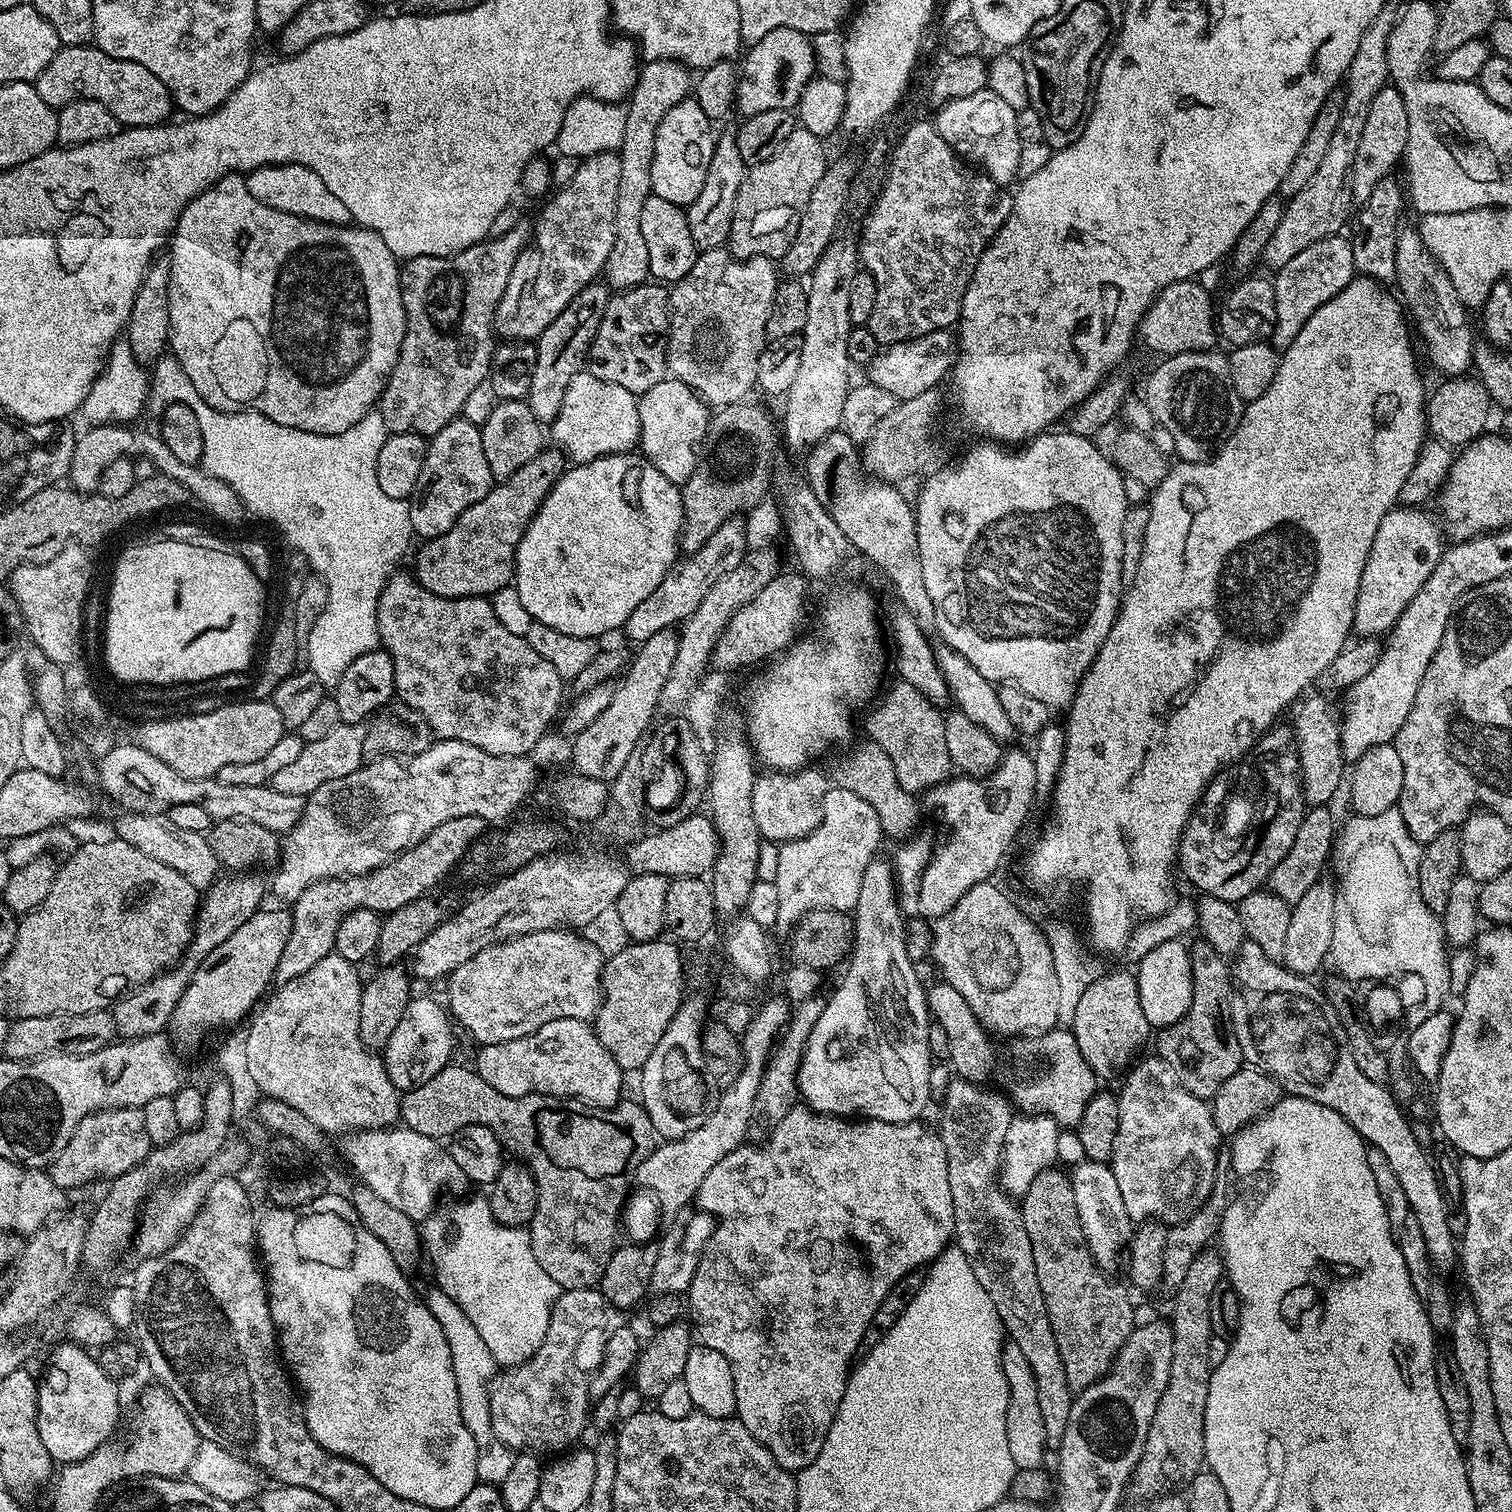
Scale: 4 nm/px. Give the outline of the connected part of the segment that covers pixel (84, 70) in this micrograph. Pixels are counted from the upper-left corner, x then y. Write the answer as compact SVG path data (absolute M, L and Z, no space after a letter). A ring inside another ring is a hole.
M64 46L34 81L46 106L62 109L75 100L102 102L122 126L149 128L165 123L174 112L172 95L162 78L150 74L146 66L122 58L110 58L95 46Z

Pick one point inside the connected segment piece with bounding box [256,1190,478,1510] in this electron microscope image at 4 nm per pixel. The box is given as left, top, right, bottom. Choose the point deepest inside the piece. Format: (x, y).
(379, 1389)

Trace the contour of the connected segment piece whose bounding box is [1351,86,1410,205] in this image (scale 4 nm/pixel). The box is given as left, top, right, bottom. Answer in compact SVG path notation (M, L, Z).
M1386 86L1374 94L1374 102L1370 102L1370 111L1366 118L1366 127L1362 130L1358 150L1354 150L1354 166L1352 167L1352 198L1357 205L1364 204L1370 198L1370 190L1382 182L1382 178L1393 175L1392 167L1396 159L1403 157L1408 151L1408 135L1410 122L1406 119L1406 102L1395 86Z

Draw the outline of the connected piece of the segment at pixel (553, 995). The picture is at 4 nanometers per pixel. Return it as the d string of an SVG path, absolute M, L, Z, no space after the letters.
M551 928L545 932L515 936L512 940L503 940L500 944L474 954L470 962L462 962L462 966L453 970L446 980L446 1006L455 1023L459 1027L461 1024L482 1046L529 1036L546 1022L562 1018L591 1021L600 1009L600 975L604 972L605 959L605 953L600 953L599 946L591 944L584 934L576 930Z

